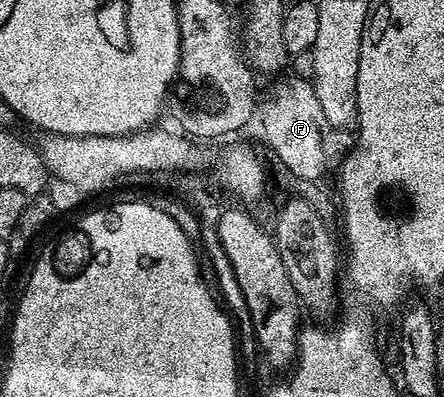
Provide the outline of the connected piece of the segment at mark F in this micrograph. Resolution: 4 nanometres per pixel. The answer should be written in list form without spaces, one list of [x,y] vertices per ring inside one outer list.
[[[289,74],[280,77],[258,97],[246,133],[263,142],[272,152],[274,159],[292,170],[299,178],[322,179],[327,168],[329,152],[335,147],[341,154],[351,151],[356,135],[350,129],[335,129],[329,126],[325,110],[317,99],[314,83]]]

